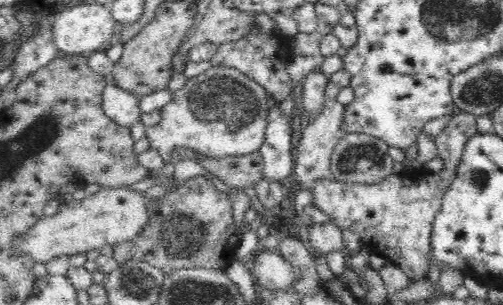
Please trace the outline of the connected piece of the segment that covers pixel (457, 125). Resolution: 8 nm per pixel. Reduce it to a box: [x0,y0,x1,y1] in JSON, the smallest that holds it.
[312,113,478,281]

